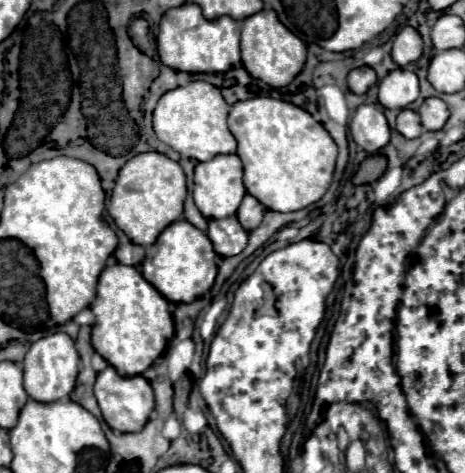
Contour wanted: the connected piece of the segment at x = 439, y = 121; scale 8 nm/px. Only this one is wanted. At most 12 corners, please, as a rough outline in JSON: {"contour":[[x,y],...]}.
{"contour":[[425,98],[419,116],[425,130],[441,130],[449,108],[441,98]]}

